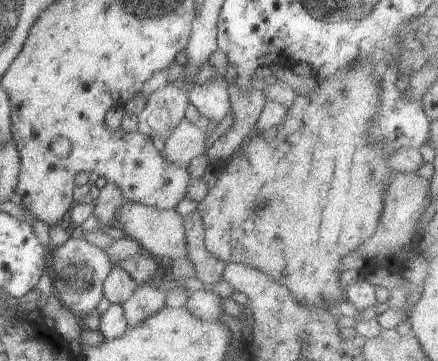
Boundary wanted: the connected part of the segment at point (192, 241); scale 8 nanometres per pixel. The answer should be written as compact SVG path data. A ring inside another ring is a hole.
M198 211L190 212L184 217L188 257L195 270L195 284L209 287L222 280L226 263L212 256L205 247L205 232L203 220Z

